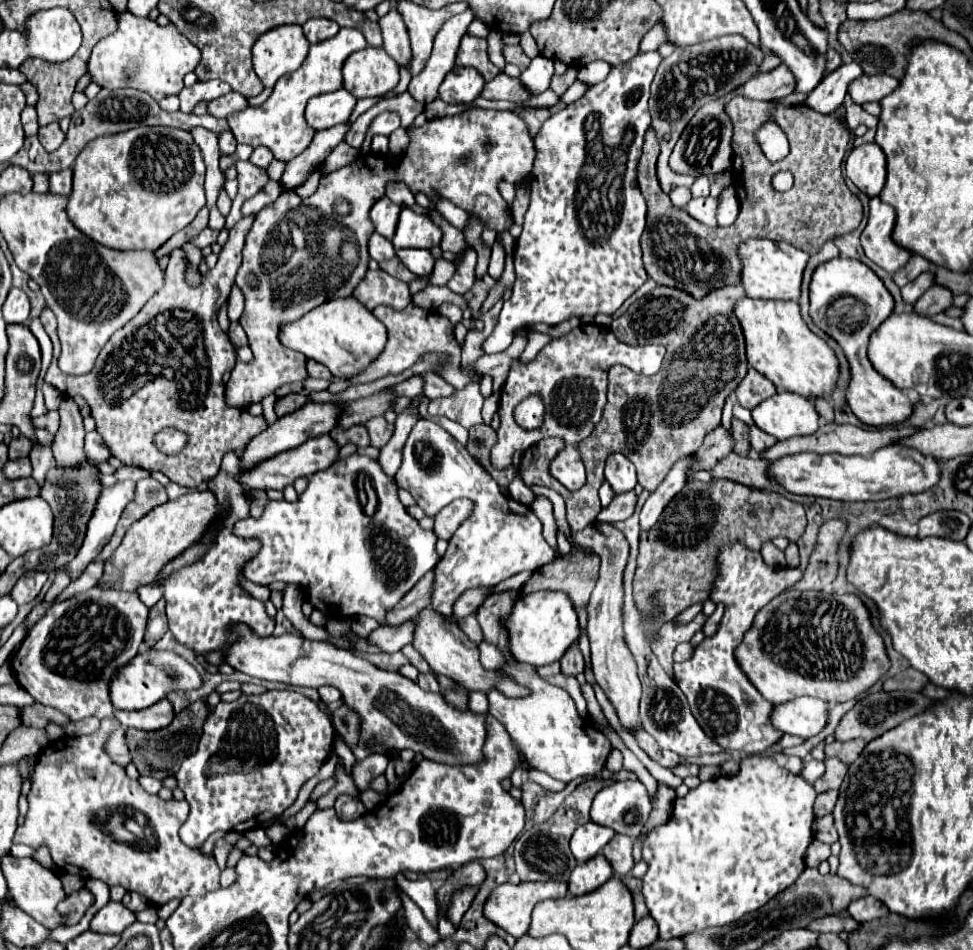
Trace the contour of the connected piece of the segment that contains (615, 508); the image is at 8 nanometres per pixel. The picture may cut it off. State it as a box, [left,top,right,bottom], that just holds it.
[597,492,635,524]

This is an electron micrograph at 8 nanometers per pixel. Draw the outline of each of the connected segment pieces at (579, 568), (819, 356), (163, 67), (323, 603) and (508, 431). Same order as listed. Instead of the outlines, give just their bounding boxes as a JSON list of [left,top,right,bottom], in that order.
[[523,548,599,608],[735,296,839,398],[87,10,201,102],[233,454,439,626],[491,324,665,490]]

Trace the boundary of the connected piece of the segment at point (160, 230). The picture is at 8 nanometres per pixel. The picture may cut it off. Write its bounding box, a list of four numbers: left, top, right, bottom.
[67,126,205,250]

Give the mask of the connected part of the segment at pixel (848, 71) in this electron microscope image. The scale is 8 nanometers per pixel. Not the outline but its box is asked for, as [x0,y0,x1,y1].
[805,62,863,114]

